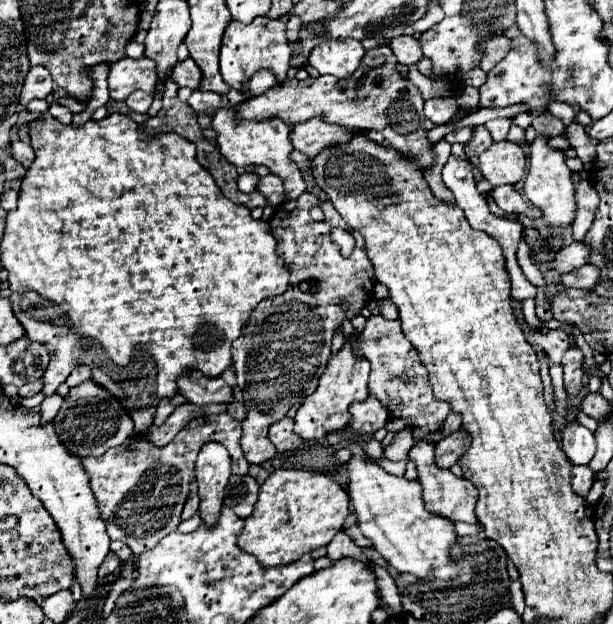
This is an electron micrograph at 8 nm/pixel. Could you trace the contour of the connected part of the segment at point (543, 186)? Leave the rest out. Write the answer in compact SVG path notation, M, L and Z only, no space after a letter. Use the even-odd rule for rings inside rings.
M537 136L535 142L531 144L531 166L525 178L525 196L533 206L537 206L543 212L543 218L547 226L551 228L561 228L561 226L571 226L575 220L577 212L577 202L575 202L575 186L571 182L571 170L565 164L565 154L561 150L553 150L547 146L545 136Z

